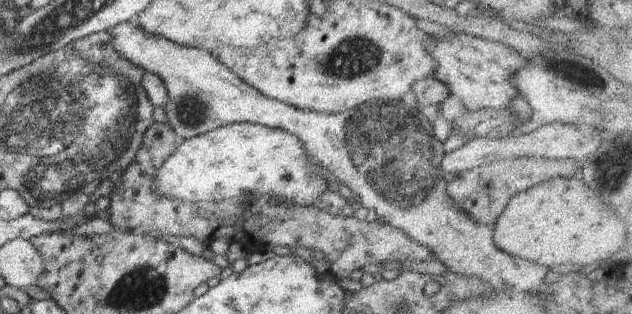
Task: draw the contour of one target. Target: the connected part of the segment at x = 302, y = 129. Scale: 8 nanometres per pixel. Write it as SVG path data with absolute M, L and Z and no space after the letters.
M123 22L107 30L112 46L131 63L146 72L157 74L167 88L168 98L164 105L166 122L173 128L179 141L213 131L231 124L261 124L273 129L289 131L297 136L306 152L323 168L331 171L333 179L347 185L362 207L373 209L378 219L391 227L401 230L423 247L428 247L432 255L447 268L465 277L482 277L491 284L493 290L517 287L519 291L537 291L549 267L513 257L495 245L493 227L475 221L446 190L440 168L433 166L433 147L439 143L433 135L432 126L419 112L419 107L411 108L401 99L370 101L343 113L326 114L295 109L280 101L265 97L254 87L247 85L206 49L177 45L168 39L147 34L135 22Z

